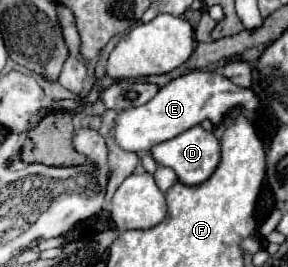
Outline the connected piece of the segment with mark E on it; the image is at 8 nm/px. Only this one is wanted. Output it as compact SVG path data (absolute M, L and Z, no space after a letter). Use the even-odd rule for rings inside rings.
M191 71L187 75L181 75L173 81L169 81L145 105L119 111L115 125L113 125L113 137L115 137L117 145L125 151L133 151L133 153L151 151L155 145L177 137L179 133L191 129L193 125L199 125L205 119L209 119L215 125L221 123L223 117L233 107L245 107L249 113L255 113L261 109L261 101L251 89L243 89L243 87L233 85L219 71L215 71L215 73Z

